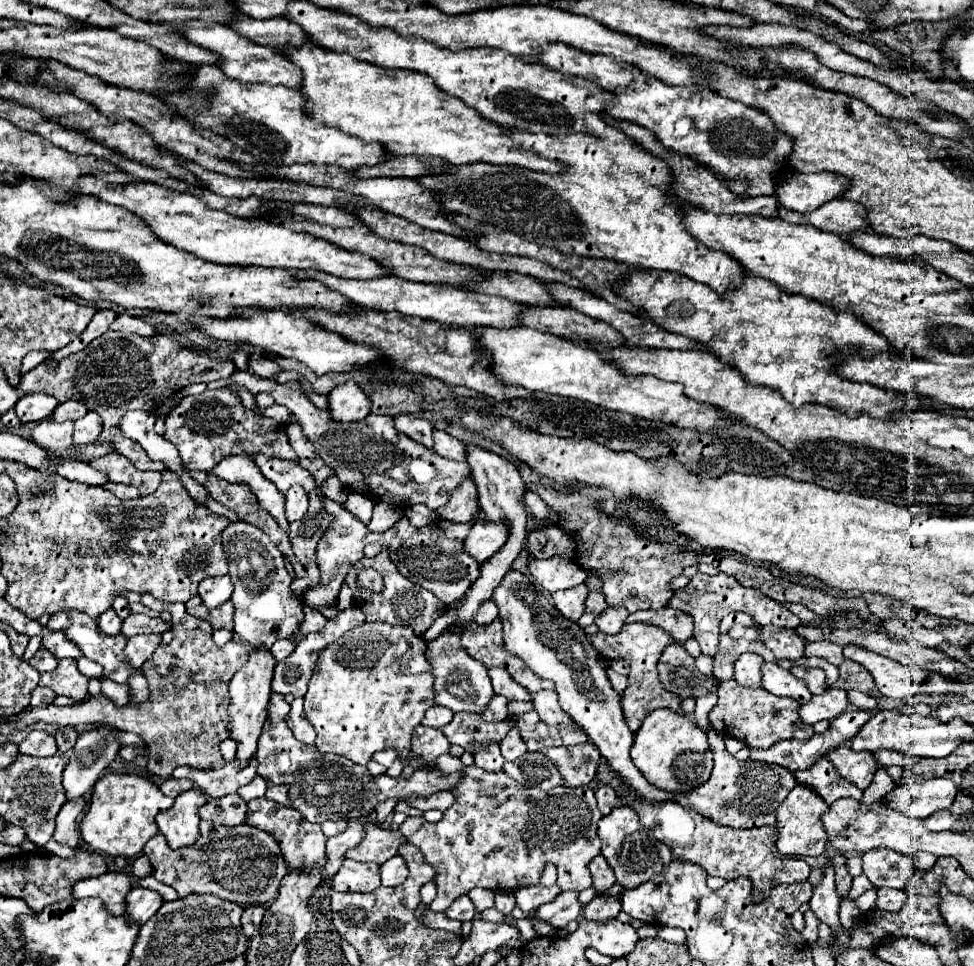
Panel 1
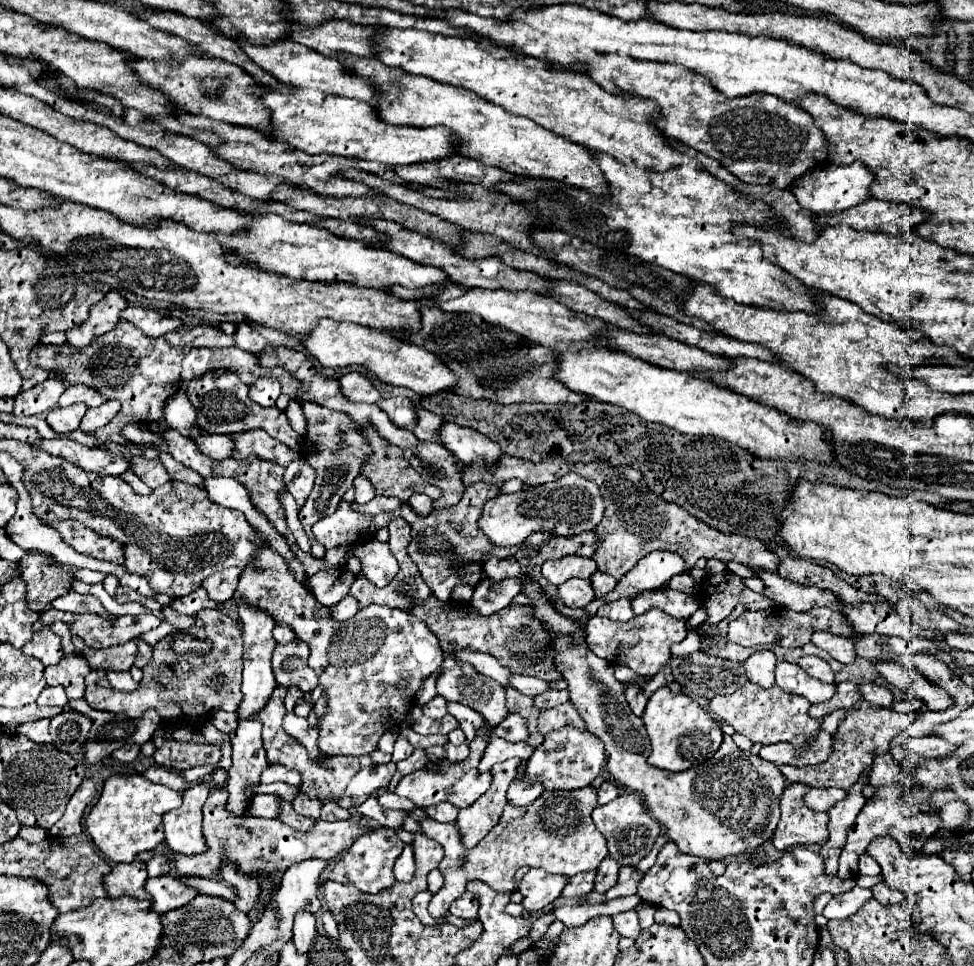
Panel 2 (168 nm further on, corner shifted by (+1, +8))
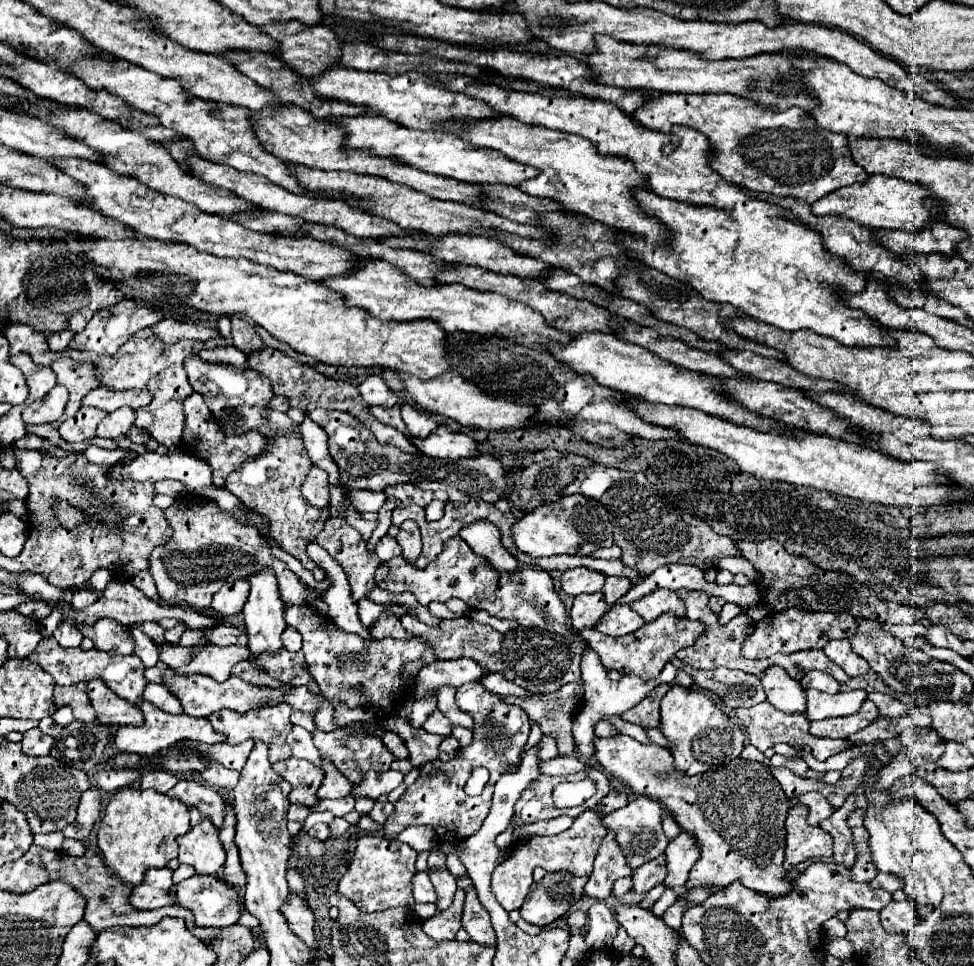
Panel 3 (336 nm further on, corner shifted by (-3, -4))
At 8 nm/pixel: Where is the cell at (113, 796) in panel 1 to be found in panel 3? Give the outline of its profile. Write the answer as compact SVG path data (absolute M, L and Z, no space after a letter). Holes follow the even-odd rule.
M124 788L118 790L106 808L106 816L100 822L98 848L118 878L130 886L140 886L144 874L150 868L164 868L178 856L176 838L190 830L190 812L182 802L158 794L154 790Z

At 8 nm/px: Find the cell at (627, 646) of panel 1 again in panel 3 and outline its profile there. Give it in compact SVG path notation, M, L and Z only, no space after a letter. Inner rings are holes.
M666 612L666 614L658 616L656 620L644 624L640 630L628 634L628 636L612 638L612 636L606 636L606 634L598 632L596 628L582 630L580 636L600 656L606 670L618 670L620 674L636 674L644 680L650 680L650 678L656 678L662 672L664 664L670 658L674 658L674 654L678 650L682 650L686 646L692 646L704 632L706 632L704 622L696 622L696 620L690 620L686 616L676 616L674 612Z

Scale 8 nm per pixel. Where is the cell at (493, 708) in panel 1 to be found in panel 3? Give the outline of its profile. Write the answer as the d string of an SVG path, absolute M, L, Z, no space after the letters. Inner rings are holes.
M544 736L544 738L540 740L540 756L542 756L544 760L550 760L550 758L556 758L556 756L558 756L558 748L556 748L554 738Z

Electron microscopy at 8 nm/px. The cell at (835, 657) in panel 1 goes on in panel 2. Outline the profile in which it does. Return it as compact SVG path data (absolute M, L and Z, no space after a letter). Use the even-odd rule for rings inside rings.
M814 632L812 644L822 648L822 650L828 650L828 654L842 664L850 664L856 658L854 642L850 638L844 638L844 636L836 636L830 632Z

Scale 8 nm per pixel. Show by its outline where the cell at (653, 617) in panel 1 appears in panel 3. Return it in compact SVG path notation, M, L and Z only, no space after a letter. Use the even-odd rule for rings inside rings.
M654 590L654 592L638 598L632 604L632 608L644 618L644 622L652 622L664 612L676 612L678 616L684 616L684 612L686 612L684 602L672 590Z

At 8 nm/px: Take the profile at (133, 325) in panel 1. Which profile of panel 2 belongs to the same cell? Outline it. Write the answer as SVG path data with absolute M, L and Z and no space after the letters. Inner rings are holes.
M128 306L126 310L120 312L120 318L134 324L136 328L140 328L146 336L154 338L154 336L162 336L166 332L176 330L182 320L176 318L168 318L158 314L156 310L148 310L148 308L138 308L138 306Z

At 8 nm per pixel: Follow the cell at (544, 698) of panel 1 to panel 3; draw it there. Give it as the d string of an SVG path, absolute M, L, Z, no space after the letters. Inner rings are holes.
M488 672L480 678L480 684L488 690L488 692L494 692L498 696L508 696L508 694L520 694L520 696L526 696L528 692L522 690L520 686L516 686L514 682L508 682L506 678L502 678L502 674L498 672Z

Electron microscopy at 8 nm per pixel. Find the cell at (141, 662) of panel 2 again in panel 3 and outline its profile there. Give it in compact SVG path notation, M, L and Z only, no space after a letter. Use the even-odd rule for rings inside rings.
M140 624L132 626L132 636L136 640L136 654L140 656L140 660L150 668L158 662L158 646L140 630Z

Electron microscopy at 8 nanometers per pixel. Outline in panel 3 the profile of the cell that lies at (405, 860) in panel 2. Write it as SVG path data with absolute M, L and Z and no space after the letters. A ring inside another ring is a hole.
M418 872L414 876L414 898L416 898L416 902L430 902L430 904L436 904L436 900L438 900L434 886L426 872Z

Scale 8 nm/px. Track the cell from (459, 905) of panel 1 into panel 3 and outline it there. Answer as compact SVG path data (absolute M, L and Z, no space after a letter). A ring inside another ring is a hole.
M466 908L462 916L462 928L470 934L470 938L484 946L496 946L496 932L490 924L490 916L484 908L472 910Z

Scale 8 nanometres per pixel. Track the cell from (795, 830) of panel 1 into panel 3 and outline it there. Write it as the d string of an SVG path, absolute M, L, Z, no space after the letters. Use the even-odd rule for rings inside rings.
M792 806L786 818L786 870L806 860L832 860L832 838L818 826L806 822L806 806Z

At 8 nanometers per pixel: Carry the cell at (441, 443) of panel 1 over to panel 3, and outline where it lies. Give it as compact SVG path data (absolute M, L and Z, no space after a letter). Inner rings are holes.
M402 404L402 420L404 420L408 432L416 438L426 438L438 426L426 412L422 412L414 406L408 406L408 404Z

